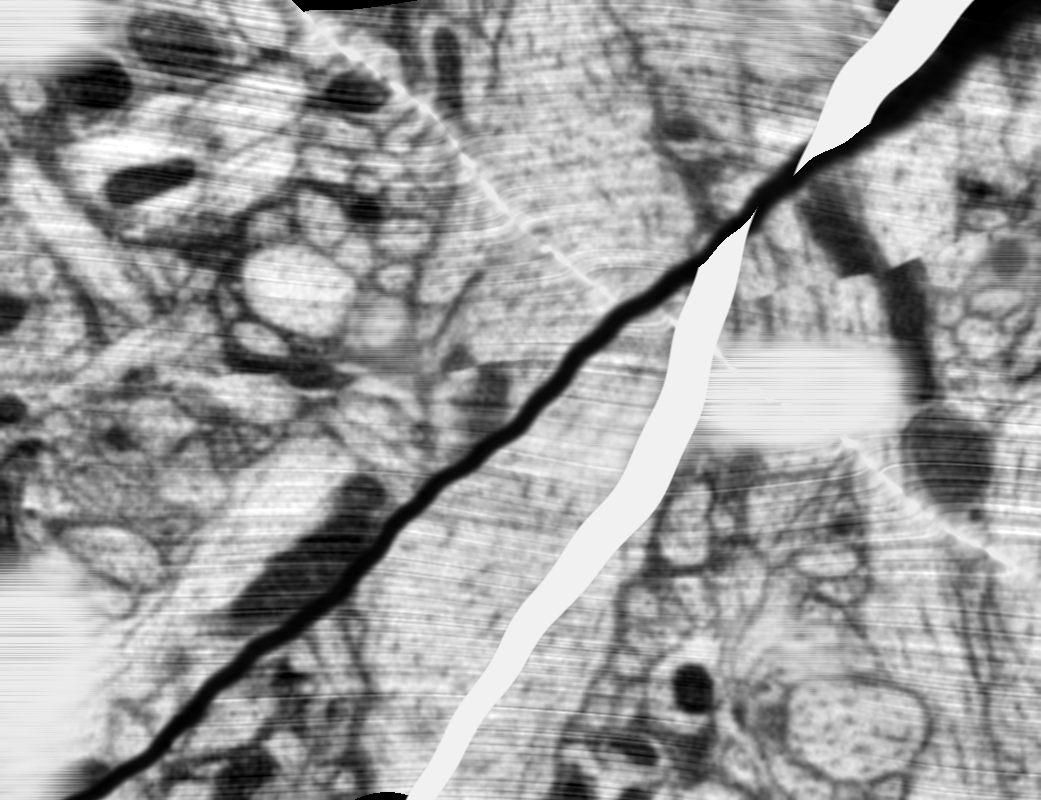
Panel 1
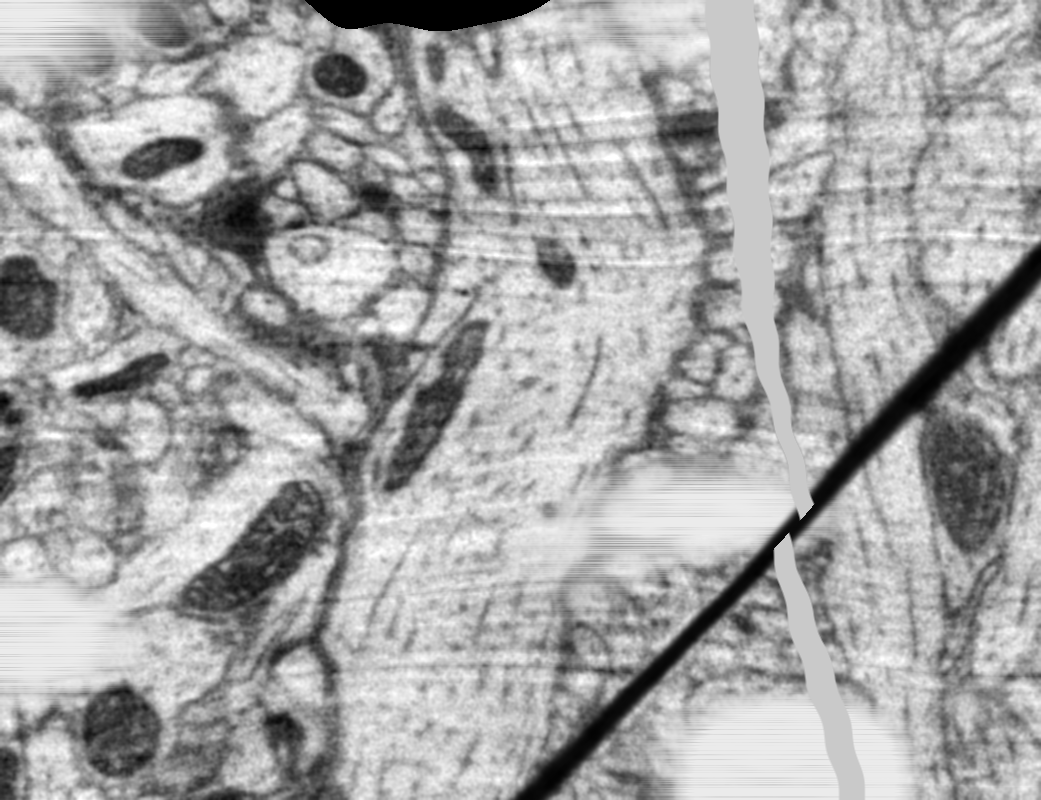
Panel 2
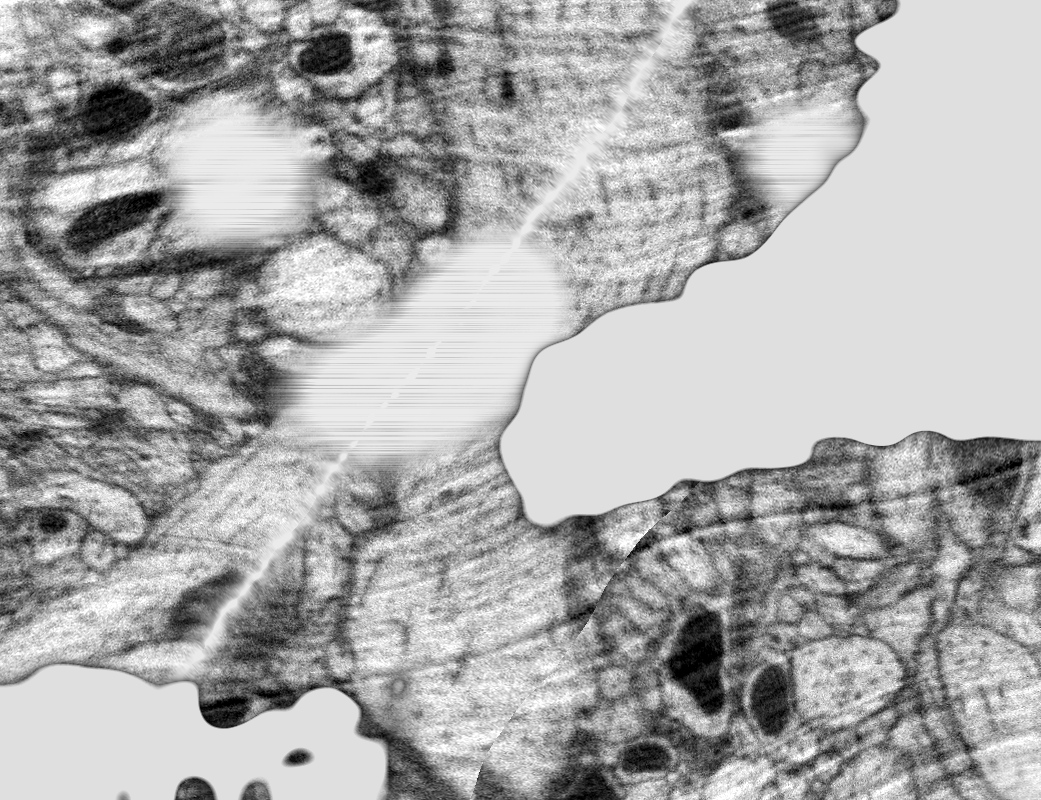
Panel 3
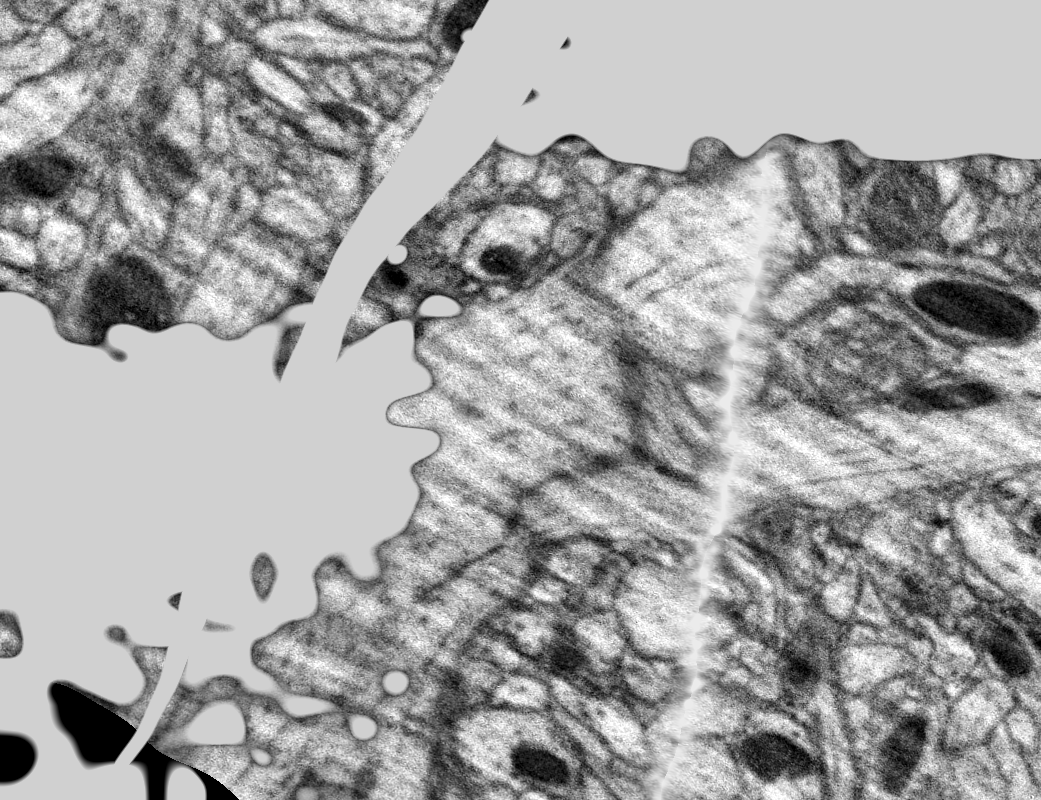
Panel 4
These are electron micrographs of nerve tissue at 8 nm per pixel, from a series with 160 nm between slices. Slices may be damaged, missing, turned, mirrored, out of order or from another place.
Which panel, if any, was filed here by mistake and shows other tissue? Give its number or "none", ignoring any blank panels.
none

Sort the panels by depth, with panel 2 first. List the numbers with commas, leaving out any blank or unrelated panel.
2, 1, 3, 4

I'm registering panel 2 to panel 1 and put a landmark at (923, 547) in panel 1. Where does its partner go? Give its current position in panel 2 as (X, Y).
(917, 571)

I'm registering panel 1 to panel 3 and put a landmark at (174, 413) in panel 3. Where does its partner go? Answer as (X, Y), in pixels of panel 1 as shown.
(188, 411)

